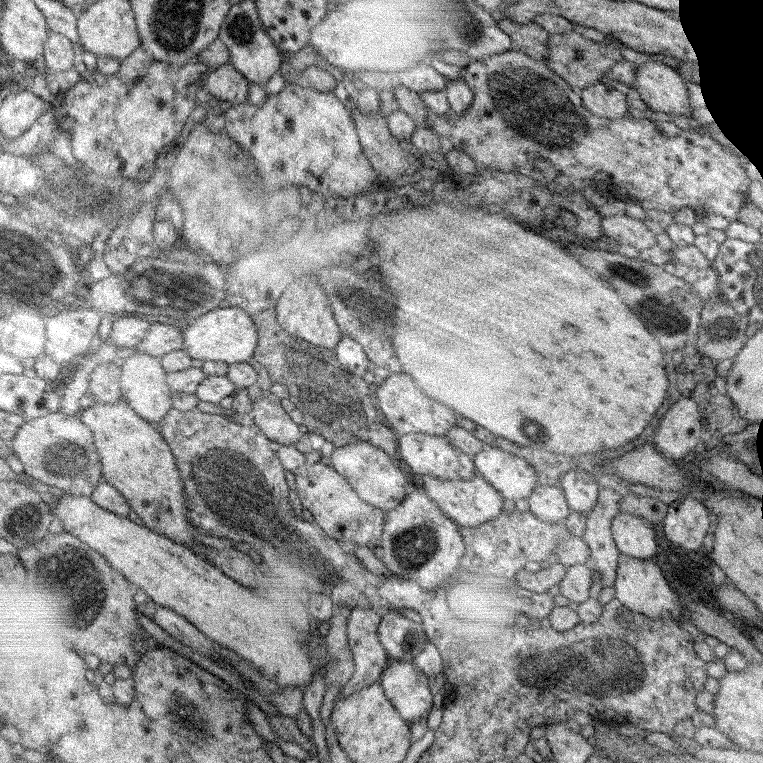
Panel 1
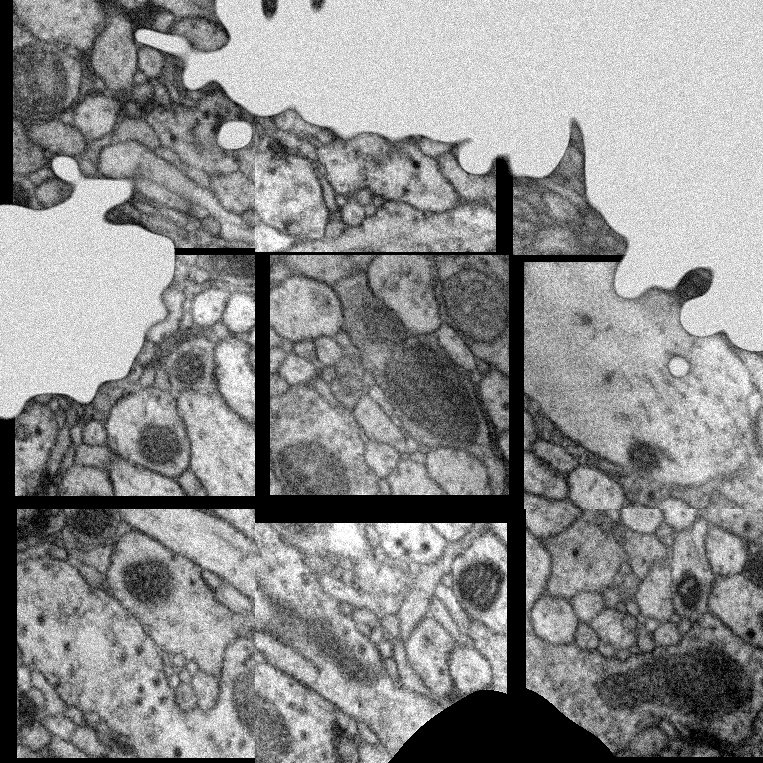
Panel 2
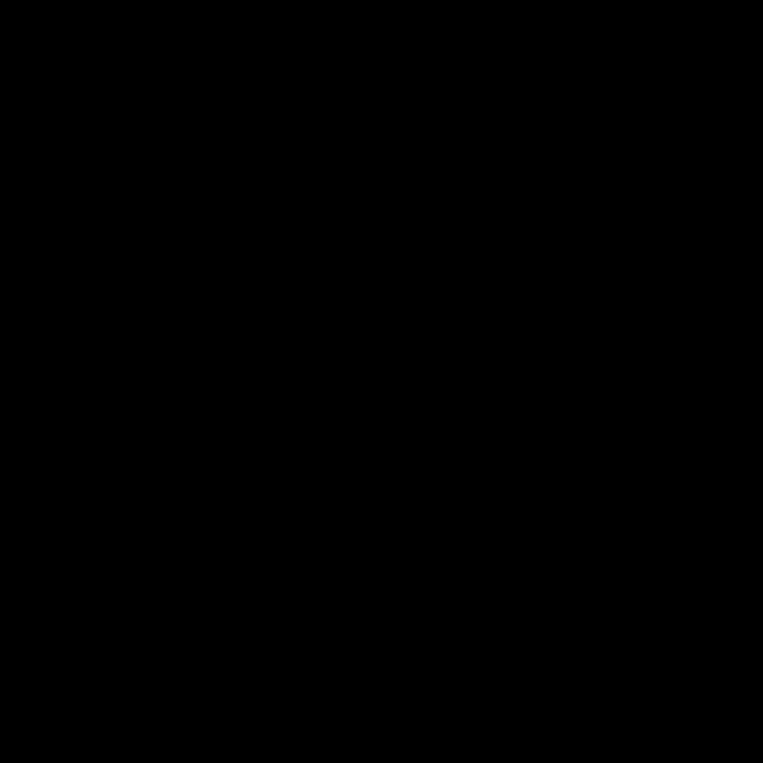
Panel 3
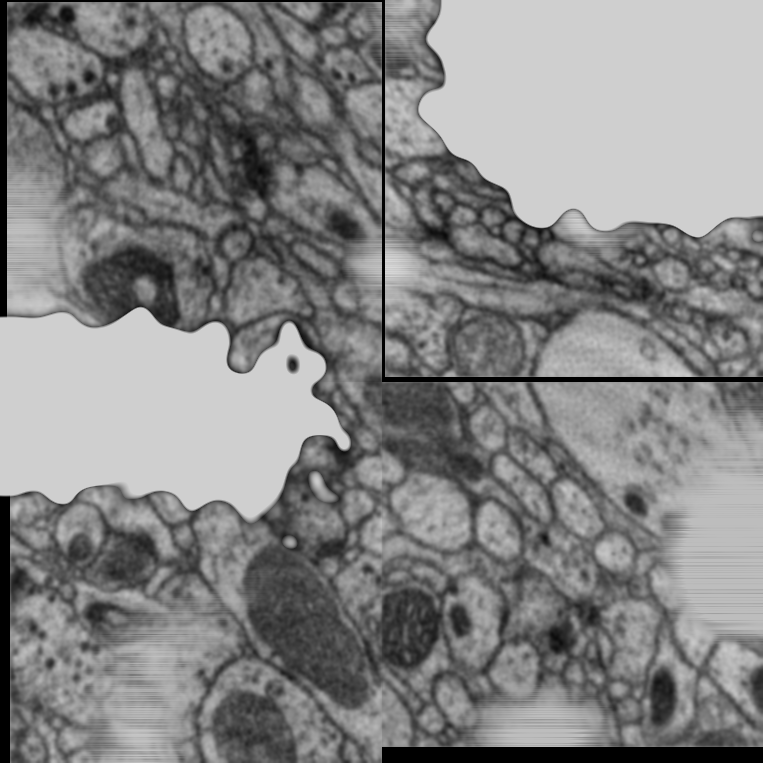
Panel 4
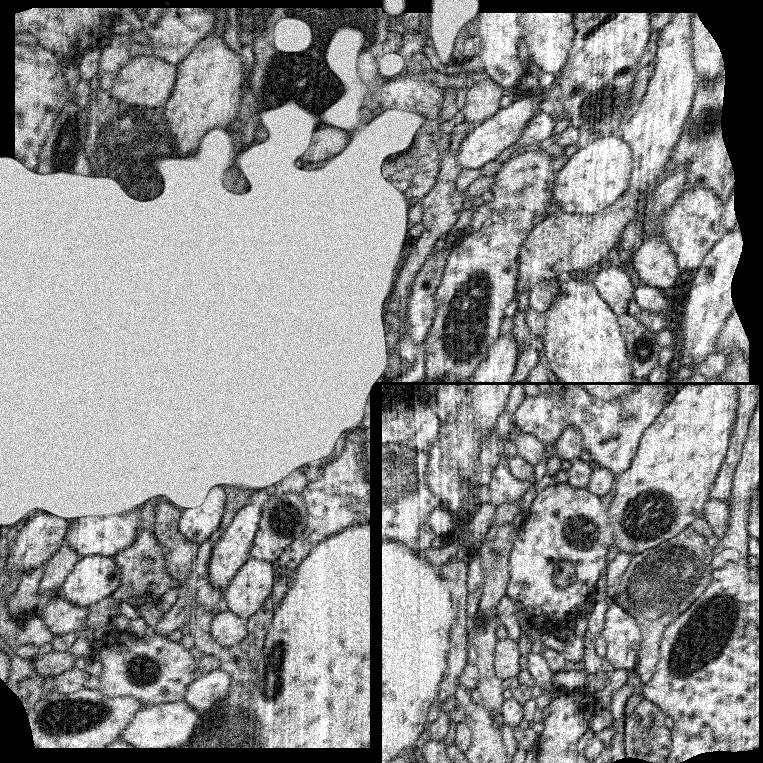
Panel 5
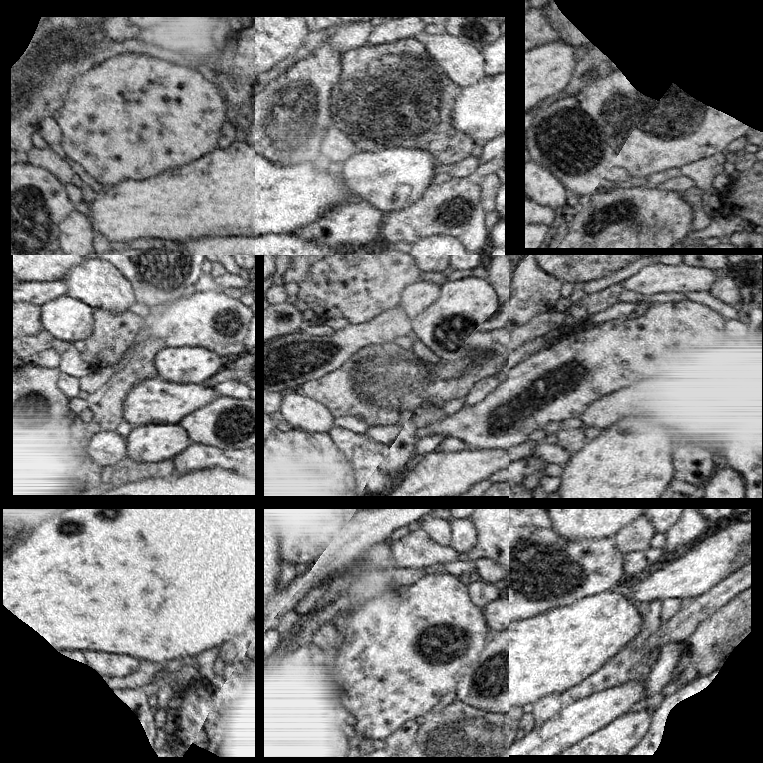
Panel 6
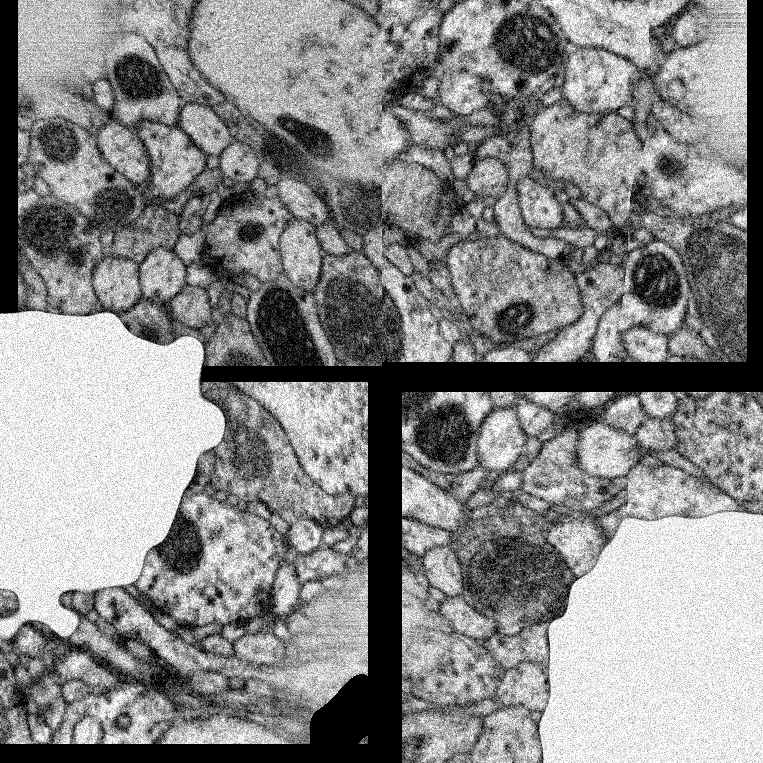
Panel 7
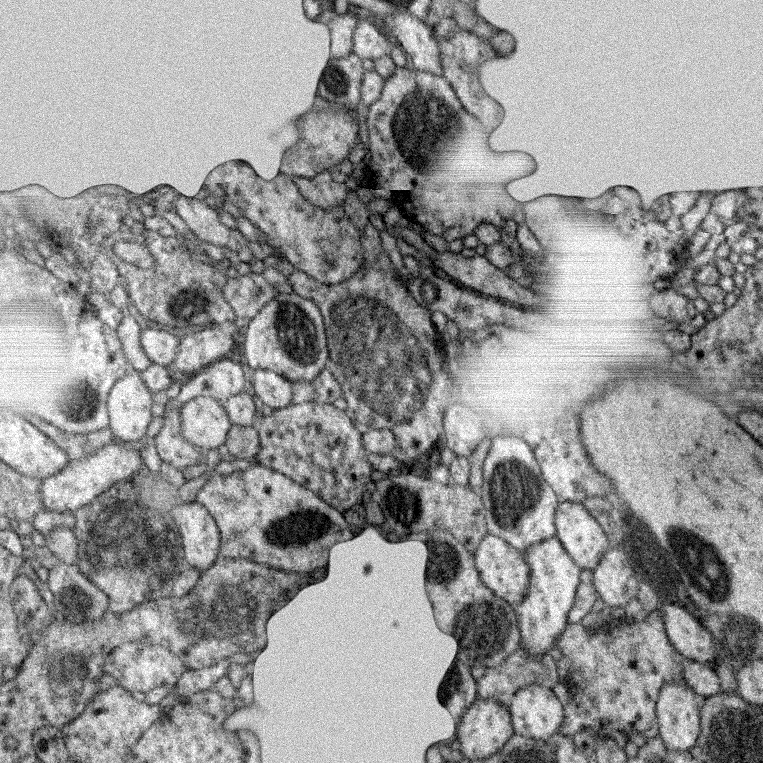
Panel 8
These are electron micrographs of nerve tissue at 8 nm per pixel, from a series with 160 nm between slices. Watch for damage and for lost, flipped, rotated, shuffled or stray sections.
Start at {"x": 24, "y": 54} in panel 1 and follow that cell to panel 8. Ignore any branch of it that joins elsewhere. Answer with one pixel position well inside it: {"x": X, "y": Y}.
{"x": 206, "y": 222}

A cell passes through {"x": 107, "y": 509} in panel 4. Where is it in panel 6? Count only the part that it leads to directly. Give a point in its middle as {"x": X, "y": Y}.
{"x": 494, "y": 105}

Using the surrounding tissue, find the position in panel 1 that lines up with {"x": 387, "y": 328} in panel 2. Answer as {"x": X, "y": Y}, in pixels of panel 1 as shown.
{"x": 295, "y": 348}

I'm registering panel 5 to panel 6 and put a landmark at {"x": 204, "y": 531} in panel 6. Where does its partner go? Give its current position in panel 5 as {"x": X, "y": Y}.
{"x": 346, "y": 595}

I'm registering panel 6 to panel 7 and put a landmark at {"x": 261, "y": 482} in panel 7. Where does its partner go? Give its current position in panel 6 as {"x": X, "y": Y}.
{"x": 434, "y": 742}

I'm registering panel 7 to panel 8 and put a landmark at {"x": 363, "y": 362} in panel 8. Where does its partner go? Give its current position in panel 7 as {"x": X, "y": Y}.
{"x": 723, "y": 306}

